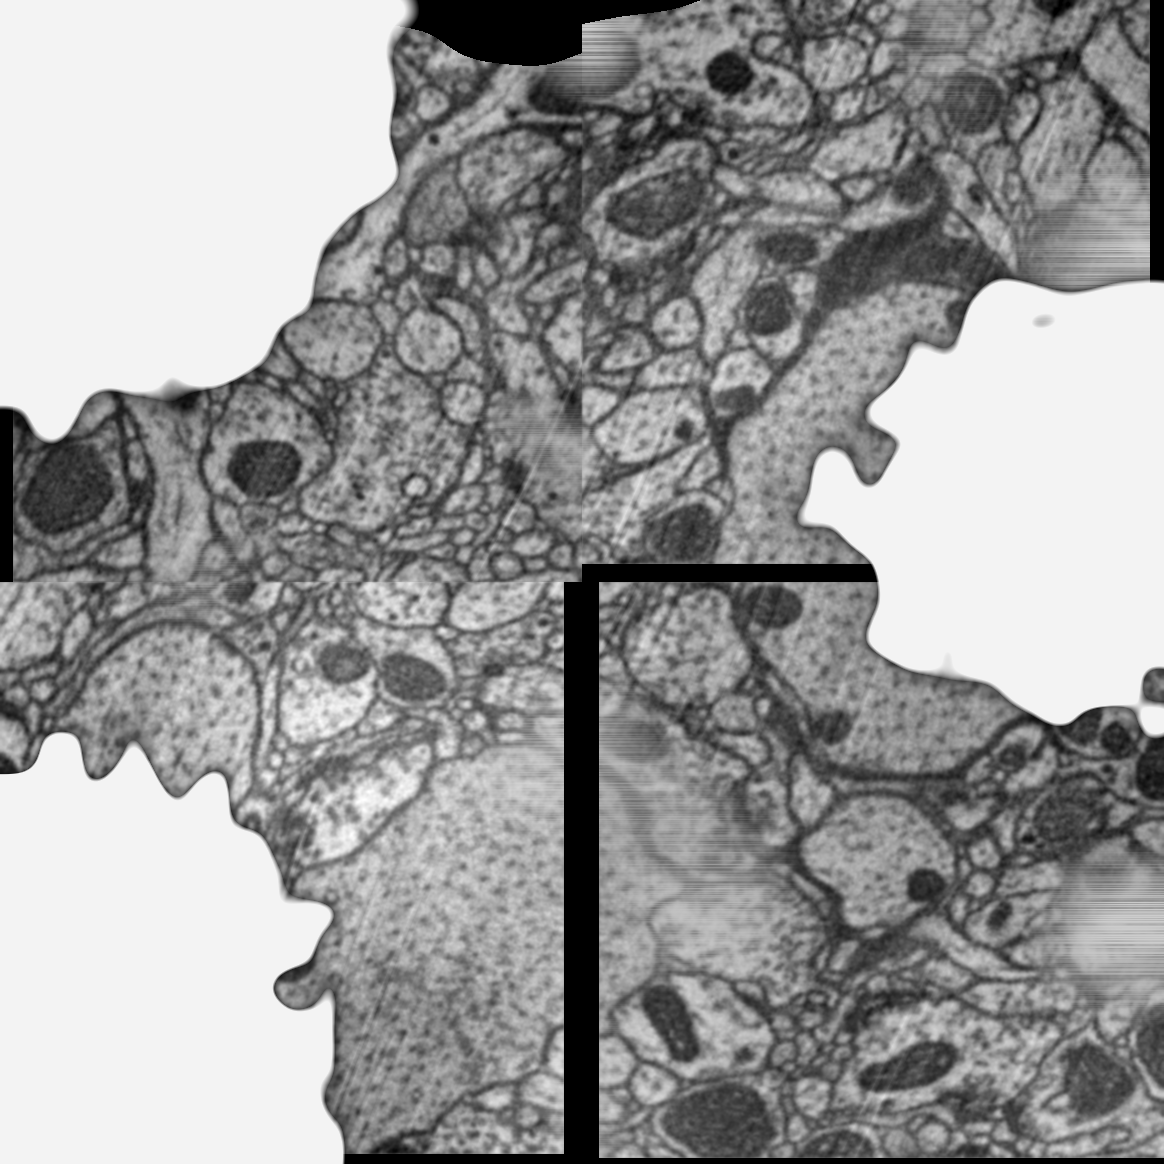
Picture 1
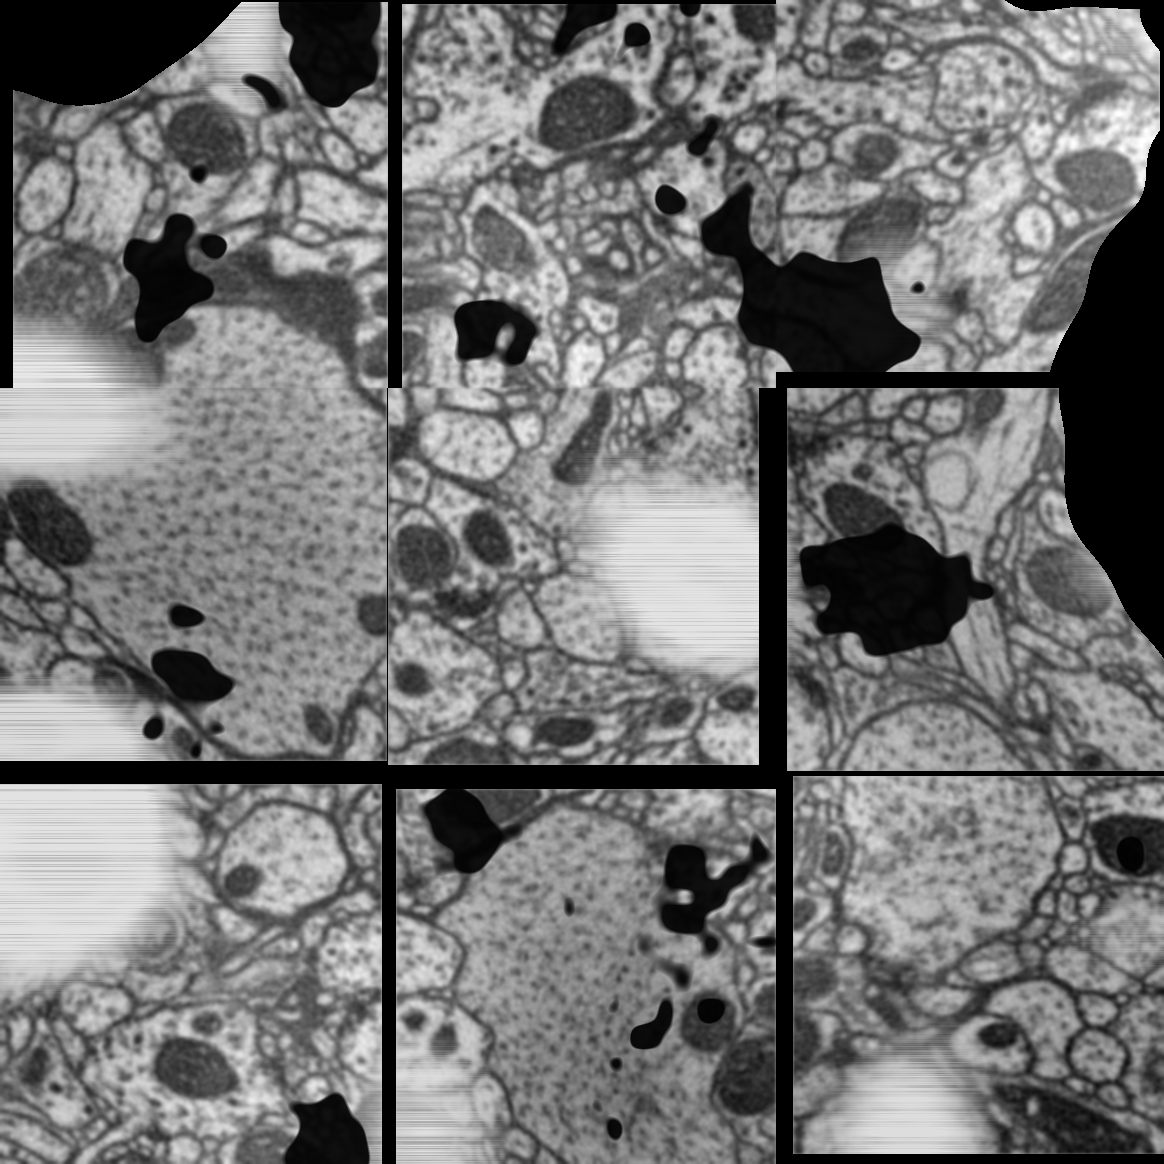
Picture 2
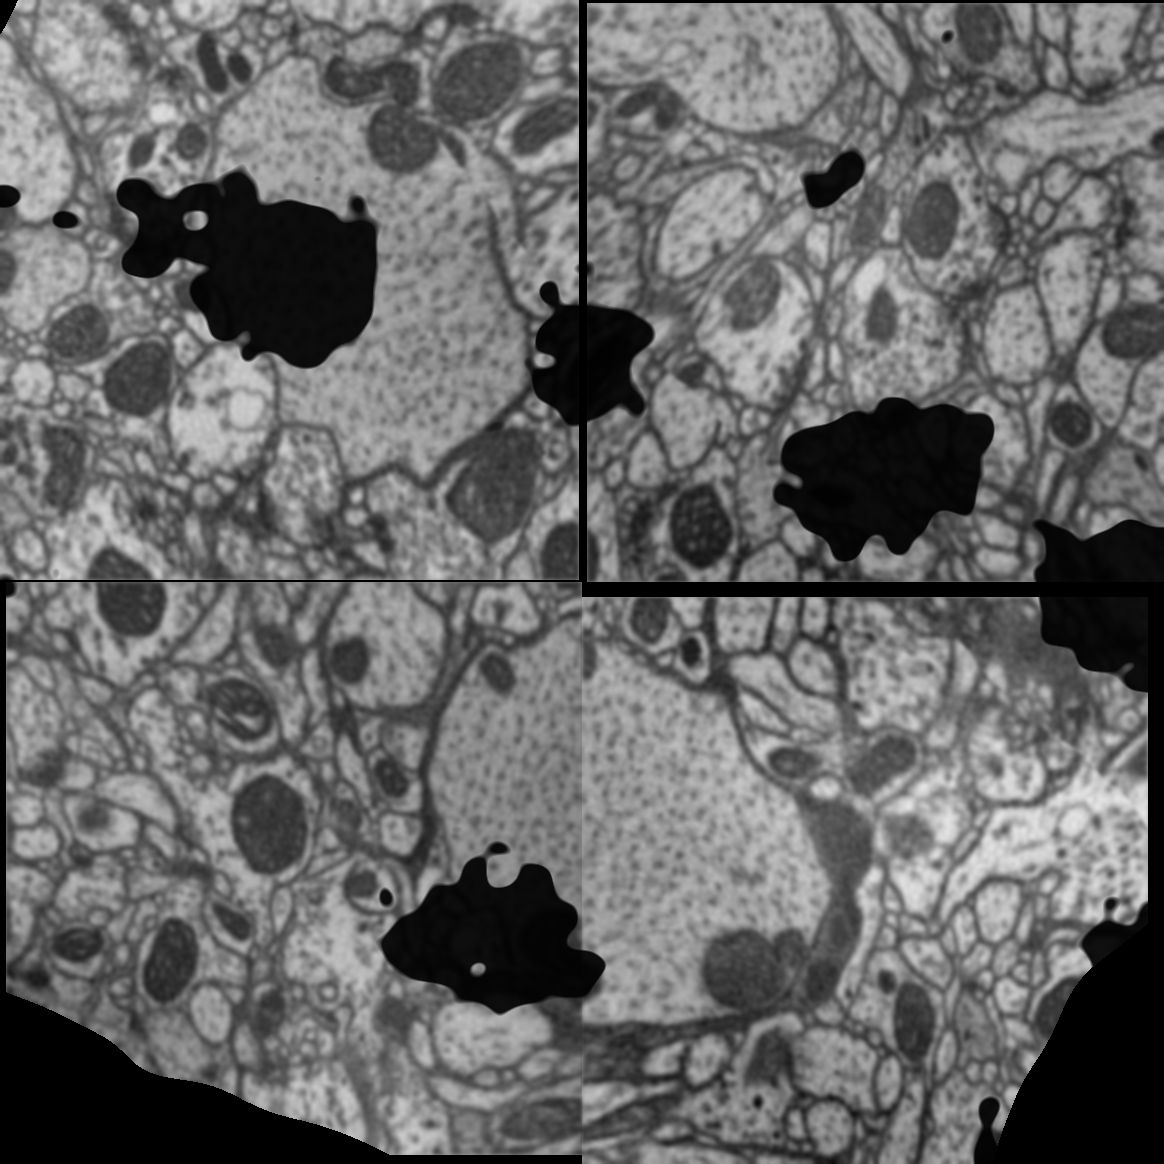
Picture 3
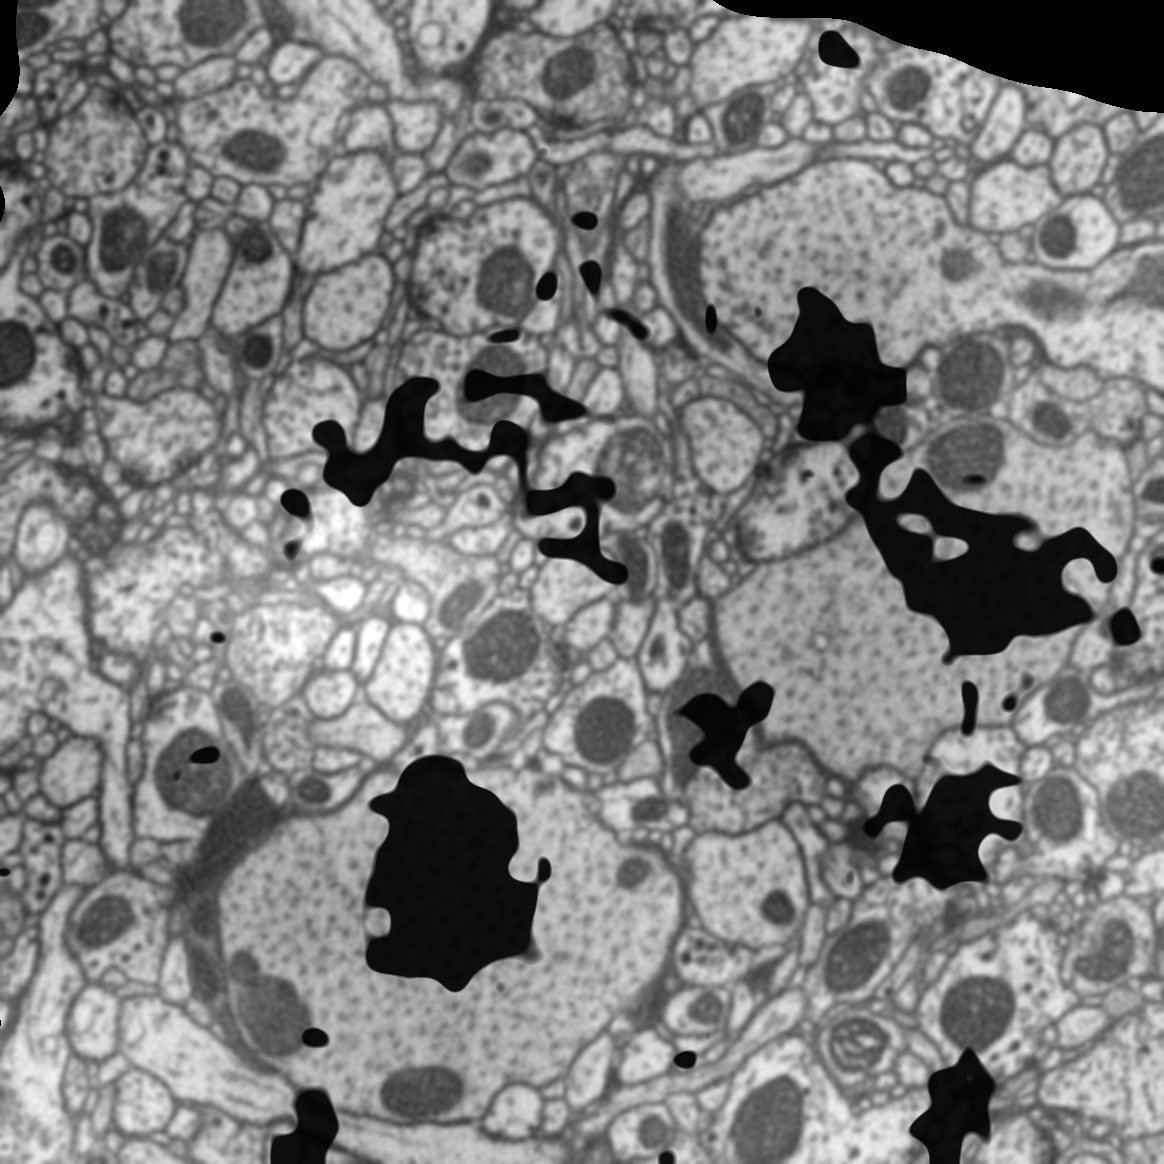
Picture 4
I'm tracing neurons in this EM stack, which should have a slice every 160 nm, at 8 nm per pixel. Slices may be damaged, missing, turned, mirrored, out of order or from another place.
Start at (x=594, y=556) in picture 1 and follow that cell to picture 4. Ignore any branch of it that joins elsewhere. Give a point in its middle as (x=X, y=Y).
(x=588, y=627)

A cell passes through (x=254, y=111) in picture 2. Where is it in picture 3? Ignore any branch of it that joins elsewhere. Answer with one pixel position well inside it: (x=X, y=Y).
(x=946, y=1055)

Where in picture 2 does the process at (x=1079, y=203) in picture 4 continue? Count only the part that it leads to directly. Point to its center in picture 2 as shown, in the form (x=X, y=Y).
(x=984, y=1042)

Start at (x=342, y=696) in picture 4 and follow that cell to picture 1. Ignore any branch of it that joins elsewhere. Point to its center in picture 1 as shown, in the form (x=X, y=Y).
(x=674, y=324)

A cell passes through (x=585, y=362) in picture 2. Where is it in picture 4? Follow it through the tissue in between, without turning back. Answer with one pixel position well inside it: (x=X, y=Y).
(x=344, y=594)

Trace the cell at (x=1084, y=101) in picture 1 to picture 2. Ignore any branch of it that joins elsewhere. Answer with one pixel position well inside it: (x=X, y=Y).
(x=113, y=185)

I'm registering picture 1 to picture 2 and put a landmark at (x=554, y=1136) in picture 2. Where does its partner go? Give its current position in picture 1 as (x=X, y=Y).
(x=468, y=1075)

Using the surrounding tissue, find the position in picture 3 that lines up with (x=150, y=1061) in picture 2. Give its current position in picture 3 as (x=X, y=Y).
(x=128, y=633)

